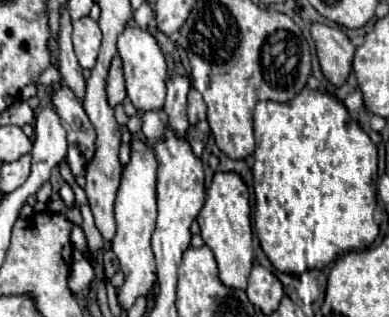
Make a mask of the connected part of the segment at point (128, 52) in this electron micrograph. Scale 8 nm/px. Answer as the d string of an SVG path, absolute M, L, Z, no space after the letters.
M128 24L124 32L118 38L118 54L122 56L124 62L124 76L126 76L126 90L128 98L134 104L138 112L148 112L148 110L162 110L164 106L164 96L166 96L166 60L154 40L152 34L146 30L138 28L136 24Z

